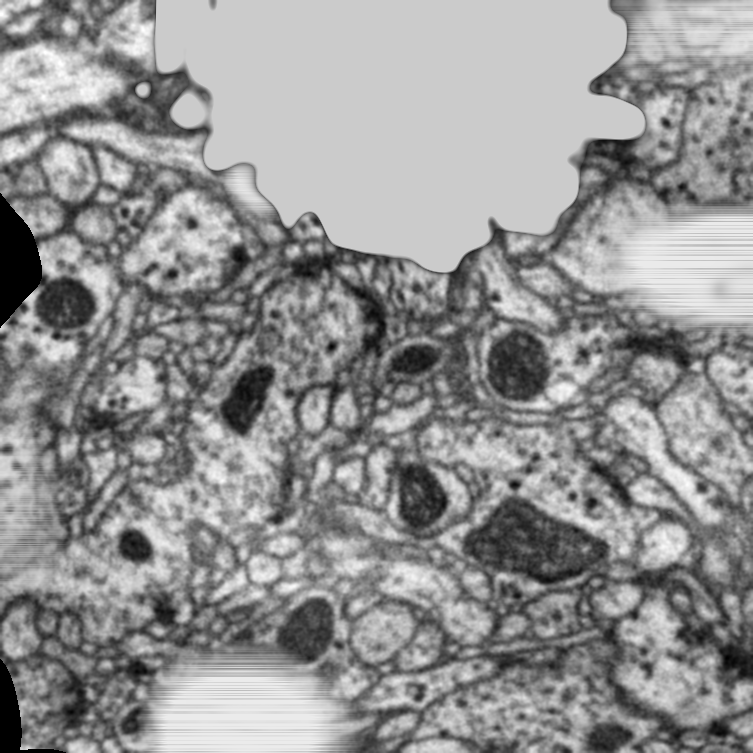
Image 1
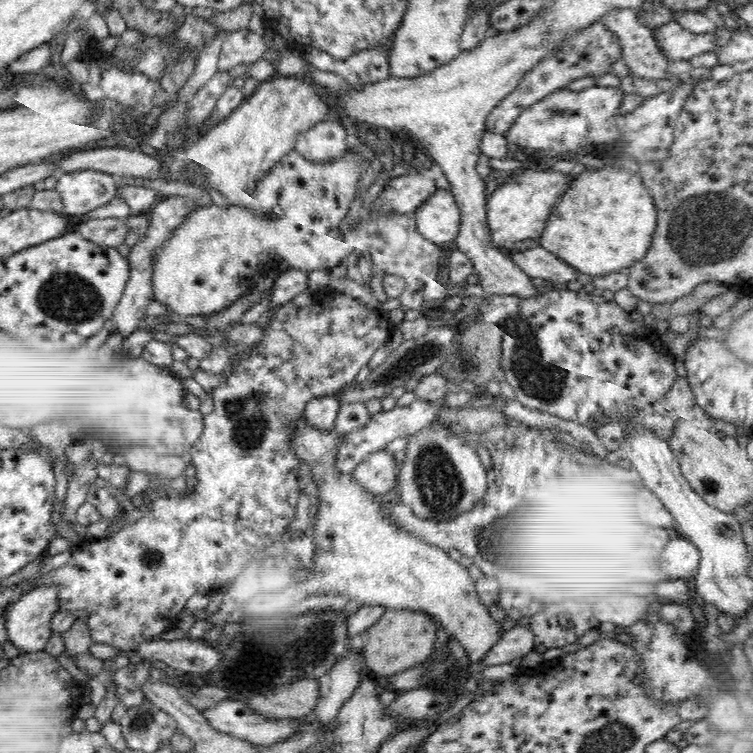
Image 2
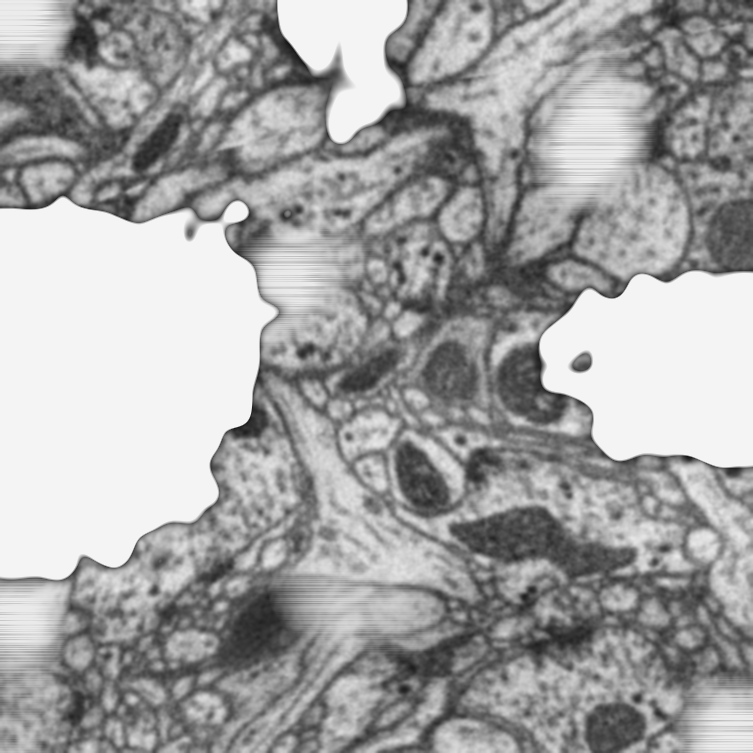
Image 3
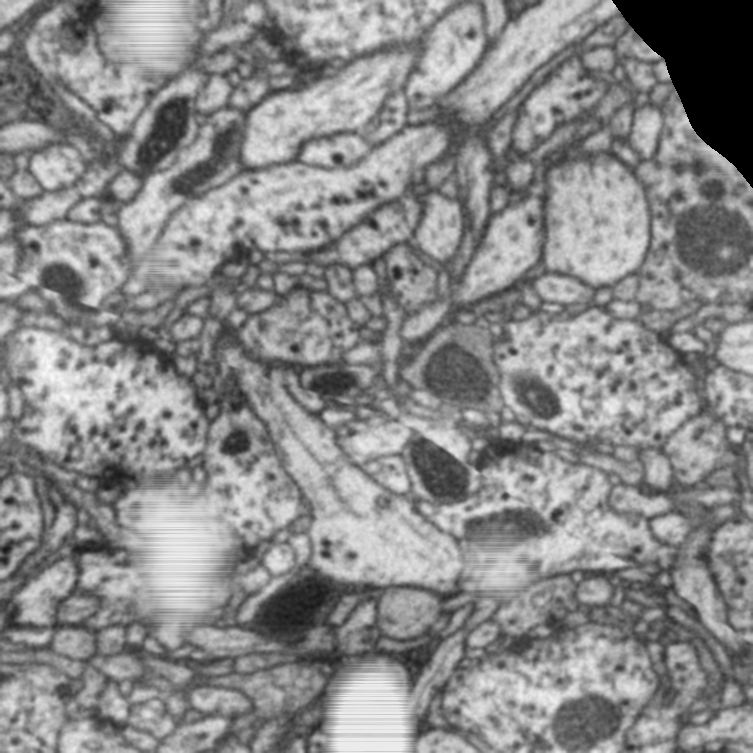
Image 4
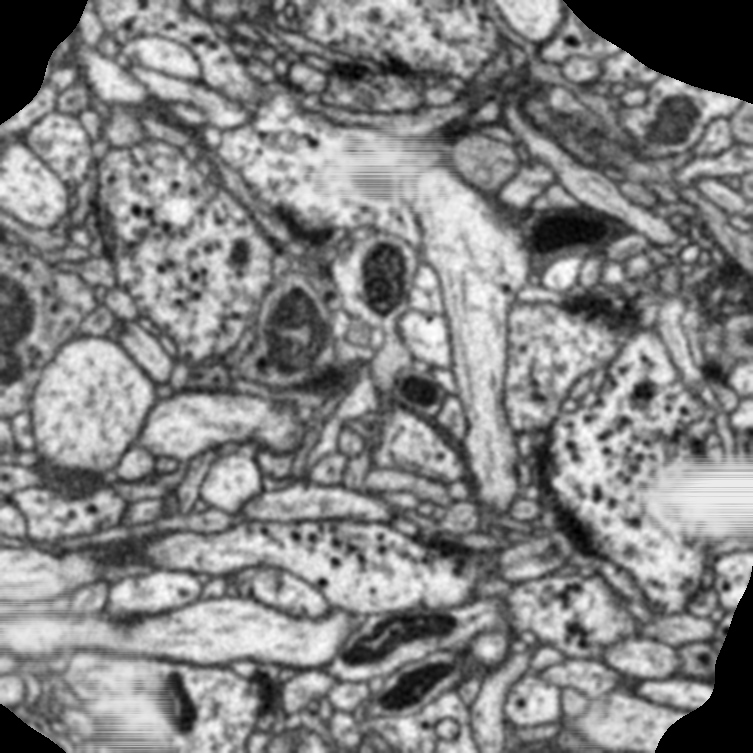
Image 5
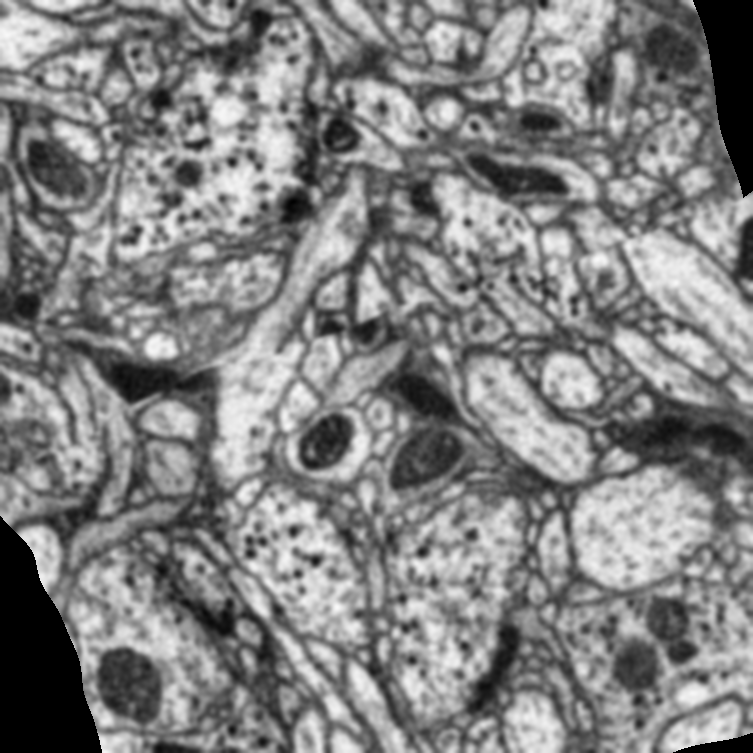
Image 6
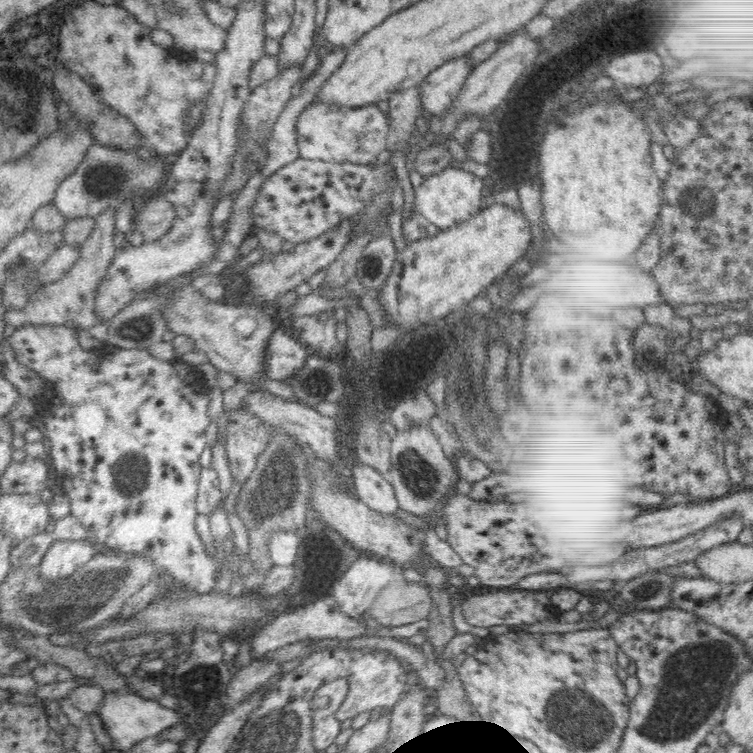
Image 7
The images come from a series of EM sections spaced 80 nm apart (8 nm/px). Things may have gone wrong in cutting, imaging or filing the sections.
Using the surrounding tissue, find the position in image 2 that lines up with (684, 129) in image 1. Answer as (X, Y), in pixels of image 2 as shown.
(675, 132)

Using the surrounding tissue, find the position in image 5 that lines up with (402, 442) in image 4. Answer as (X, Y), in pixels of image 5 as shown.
(400, 320)

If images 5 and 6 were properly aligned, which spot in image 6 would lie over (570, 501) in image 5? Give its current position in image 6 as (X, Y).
(294, 163)

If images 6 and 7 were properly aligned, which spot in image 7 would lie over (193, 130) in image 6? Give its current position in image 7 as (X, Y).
(95, 454)

